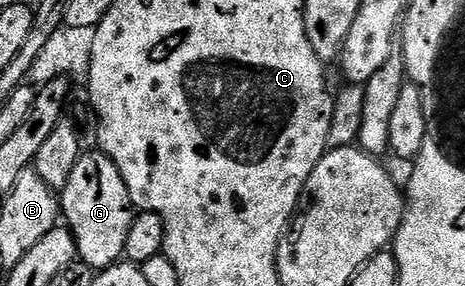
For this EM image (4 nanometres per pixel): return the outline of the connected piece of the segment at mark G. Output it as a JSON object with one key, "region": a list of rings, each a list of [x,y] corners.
{"region":[[[100,150],[86,151],[81,155],[75,170],[71,170],[71,178],[67,178],[67,186],[60,189],[59,208],[63,213],[64,223],[73,233],[80,263],[88,264],[94,270],[104,270],[112,268],[125,256],[127,234],[131,230],[135,209],[133,203],[129,200],[129,191],[115,166],[115,162],[104,152]]]}

